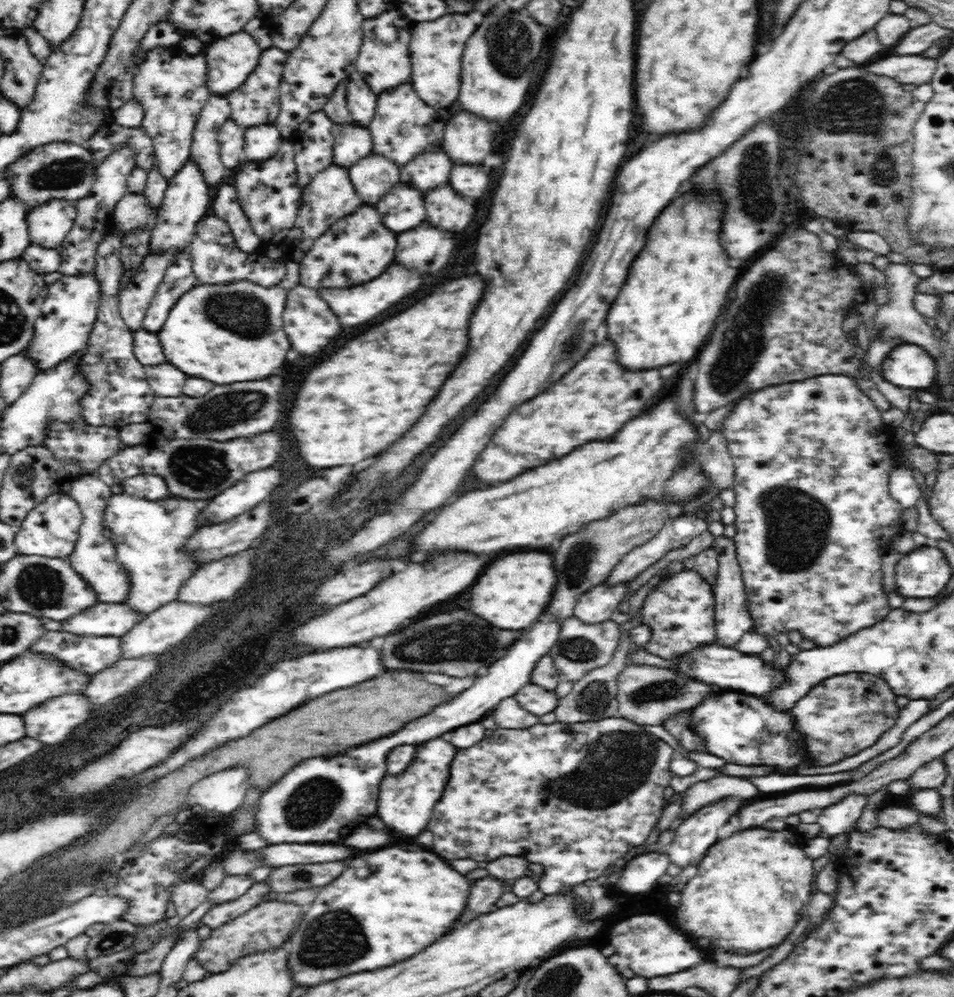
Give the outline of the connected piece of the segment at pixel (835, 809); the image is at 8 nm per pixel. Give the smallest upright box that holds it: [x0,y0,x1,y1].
[818,794,869,837]

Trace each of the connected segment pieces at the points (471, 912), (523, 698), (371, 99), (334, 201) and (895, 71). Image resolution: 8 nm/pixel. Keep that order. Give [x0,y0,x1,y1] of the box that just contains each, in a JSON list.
[[460,876,510,924],[513,682,559,717],[346,73,377,128],[286,164,362,245],[866,54,937,84]]

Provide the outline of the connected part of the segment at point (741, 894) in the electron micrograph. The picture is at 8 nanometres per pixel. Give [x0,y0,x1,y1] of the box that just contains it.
[676,830,814,952]

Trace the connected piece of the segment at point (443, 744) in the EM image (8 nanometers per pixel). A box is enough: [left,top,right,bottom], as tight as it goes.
[378,738,456,836]

